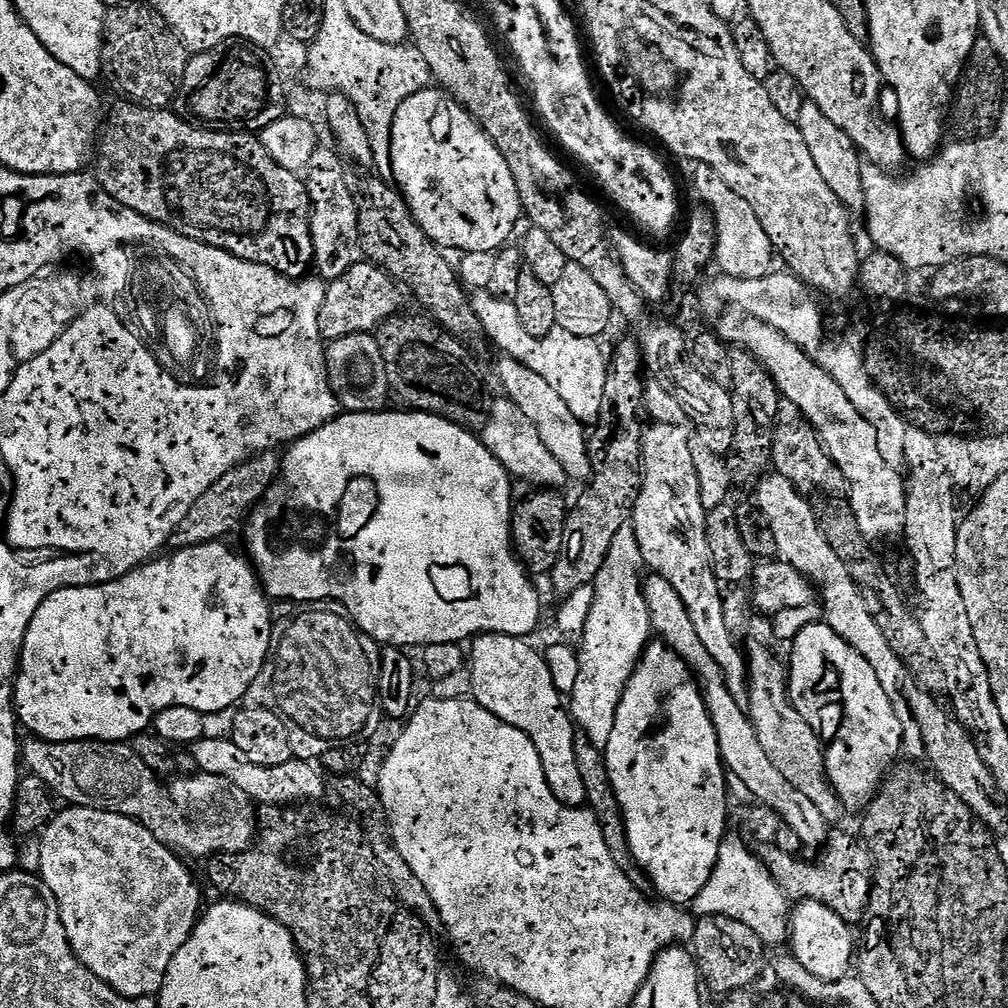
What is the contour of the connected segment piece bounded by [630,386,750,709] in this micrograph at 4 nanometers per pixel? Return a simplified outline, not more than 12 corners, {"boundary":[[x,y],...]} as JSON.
{"boundary":[[647,389],[630,524],[678,590],[734,702],[748,663],[726,630],[687,409]]}

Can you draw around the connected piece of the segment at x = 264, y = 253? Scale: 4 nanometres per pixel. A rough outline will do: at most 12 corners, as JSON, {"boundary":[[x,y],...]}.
{"boundary":[[120,102],[94,175],[184,238],[309,275],[308,185],[252,132]]}

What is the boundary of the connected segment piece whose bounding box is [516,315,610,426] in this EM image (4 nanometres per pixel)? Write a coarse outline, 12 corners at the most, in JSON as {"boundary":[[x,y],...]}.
{"boundary":[[560,327],[528,335],[523,364],[555,385],[581,424],[603,415],[600,342]]}

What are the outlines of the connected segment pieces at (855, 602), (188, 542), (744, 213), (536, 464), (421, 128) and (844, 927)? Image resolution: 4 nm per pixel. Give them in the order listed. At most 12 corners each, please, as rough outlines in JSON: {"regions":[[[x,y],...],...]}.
{"regions":[[[785,476],[755,503],[777,553],[822,590],[823,619],[899,701],[904,663],[815,507]],[[279,451],[230,470],[178,522],[173,549],[223,541],[282,471]],[[712,167],[694,184],[712,208],[716,264],[736,280],[771,275],[776,251],[754,208]],[[512,400],[482,439],[509,477],[560,490],[568,475]],[[443,88],[402,102],[390,163],[441,248],[495,253],[508,158]],[[813,900],[791,911],[790,950],[839,983],[854,964],[851,925]]]}

